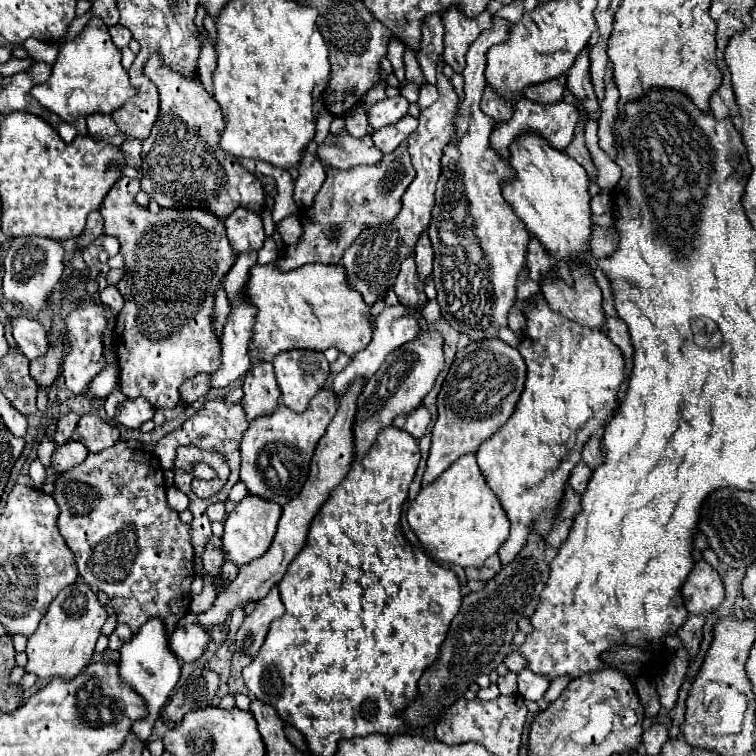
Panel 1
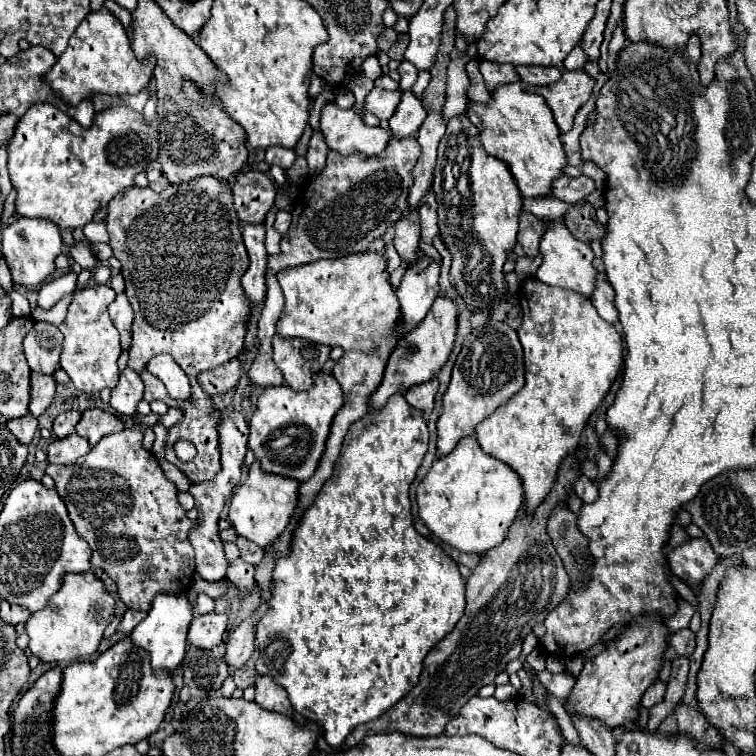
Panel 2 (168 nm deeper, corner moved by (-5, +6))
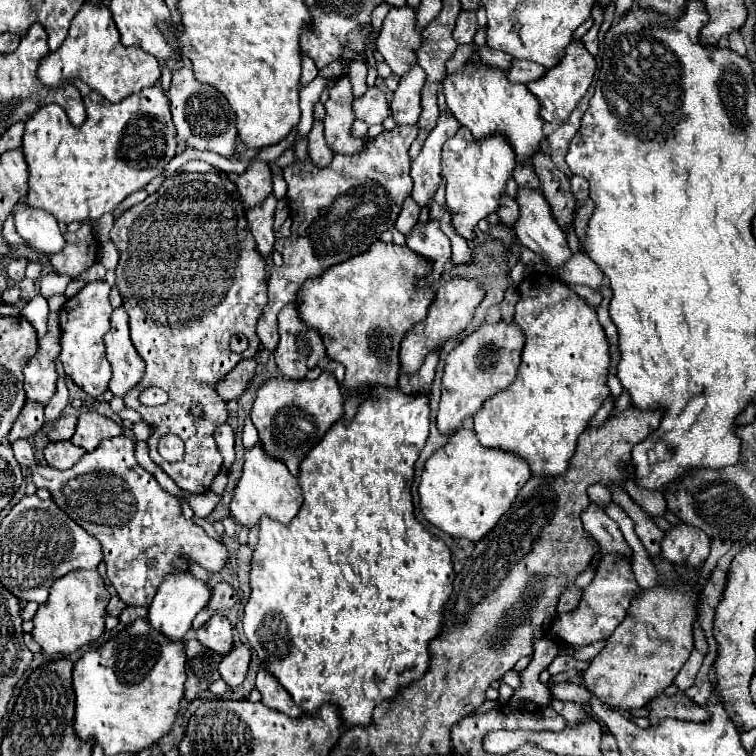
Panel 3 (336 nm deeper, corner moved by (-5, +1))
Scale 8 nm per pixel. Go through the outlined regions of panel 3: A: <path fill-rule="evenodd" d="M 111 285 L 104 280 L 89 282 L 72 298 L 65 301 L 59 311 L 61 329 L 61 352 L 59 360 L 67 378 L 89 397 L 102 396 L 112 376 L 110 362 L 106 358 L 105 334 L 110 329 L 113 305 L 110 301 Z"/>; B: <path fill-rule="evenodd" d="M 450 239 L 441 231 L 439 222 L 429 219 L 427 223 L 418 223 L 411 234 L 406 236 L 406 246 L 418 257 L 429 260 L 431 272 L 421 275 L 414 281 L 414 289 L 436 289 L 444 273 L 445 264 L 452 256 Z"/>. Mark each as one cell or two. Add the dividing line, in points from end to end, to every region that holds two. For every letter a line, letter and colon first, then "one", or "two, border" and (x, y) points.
A: one
B: one

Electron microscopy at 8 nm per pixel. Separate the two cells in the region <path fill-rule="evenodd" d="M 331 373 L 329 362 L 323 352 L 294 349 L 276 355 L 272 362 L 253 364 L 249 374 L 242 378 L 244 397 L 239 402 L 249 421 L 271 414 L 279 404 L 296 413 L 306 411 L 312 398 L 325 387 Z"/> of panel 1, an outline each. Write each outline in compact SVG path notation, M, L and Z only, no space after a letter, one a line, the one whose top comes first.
M294 349L276 355L272 361L275 379L281 392L280 403L296 413L306 411L312 398L325 387L331 373L329 362L323 352L308 349Z
M272 362L253 364L242 378L244 397L239 402L249 421L271 414L280 404L281 392L275 379Z

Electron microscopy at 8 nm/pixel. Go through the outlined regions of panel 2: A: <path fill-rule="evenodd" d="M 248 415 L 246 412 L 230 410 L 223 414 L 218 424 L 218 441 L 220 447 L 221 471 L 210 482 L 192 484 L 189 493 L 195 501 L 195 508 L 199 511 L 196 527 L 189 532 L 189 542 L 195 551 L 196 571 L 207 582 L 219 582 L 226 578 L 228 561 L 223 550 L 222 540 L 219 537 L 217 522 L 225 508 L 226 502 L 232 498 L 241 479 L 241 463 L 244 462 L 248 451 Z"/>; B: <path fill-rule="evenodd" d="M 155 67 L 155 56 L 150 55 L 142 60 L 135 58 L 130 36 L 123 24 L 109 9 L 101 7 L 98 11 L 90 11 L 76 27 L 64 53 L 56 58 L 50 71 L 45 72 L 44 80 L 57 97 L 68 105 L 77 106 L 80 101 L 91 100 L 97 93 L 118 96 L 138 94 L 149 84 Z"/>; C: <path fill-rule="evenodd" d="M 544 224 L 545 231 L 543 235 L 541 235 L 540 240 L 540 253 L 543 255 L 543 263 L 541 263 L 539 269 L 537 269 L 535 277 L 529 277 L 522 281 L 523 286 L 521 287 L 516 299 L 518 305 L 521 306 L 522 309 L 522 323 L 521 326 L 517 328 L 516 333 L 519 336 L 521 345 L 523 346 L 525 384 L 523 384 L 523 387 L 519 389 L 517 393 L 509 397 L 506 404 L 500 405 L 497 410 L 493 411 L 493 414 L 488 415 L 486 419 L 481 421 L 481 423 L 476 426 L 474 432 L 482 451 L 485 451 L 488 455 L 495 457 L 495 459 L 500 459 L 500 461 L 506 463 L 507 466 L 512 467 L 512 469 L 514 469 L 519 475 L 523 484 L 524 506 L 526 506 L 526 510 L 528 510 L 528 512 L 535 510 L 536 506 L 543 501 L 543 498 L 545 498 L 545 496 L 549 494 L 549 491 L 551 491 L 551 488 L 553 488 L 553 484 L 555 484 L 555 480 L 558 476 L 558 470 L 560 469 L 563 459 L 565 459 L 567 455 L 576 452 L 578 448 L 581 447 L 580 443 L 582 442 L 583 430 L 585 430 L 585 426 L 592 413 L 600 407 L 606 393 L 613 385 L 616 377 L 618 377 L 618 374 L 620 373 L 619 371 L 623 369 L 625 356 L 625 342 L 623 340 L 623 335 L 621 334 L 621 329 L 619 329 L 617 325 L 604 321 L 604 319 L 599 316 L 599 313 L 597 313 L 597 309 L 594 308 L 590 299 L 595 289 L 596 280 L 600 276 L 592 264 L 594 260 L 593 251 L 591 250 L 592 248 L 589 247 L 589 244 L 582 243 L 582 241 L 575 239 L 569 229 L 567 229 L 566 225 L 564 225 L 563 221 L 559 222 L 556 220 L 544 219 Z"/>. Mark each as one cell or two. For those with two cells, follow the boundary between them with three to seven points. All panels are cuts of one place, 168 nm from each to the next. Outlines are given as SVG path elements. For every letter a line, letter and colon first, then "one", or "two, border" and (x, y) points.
A: one
B: one
C: two, border (536, 276), (537, 279), (548, 284), (574, 290), (589, 298)

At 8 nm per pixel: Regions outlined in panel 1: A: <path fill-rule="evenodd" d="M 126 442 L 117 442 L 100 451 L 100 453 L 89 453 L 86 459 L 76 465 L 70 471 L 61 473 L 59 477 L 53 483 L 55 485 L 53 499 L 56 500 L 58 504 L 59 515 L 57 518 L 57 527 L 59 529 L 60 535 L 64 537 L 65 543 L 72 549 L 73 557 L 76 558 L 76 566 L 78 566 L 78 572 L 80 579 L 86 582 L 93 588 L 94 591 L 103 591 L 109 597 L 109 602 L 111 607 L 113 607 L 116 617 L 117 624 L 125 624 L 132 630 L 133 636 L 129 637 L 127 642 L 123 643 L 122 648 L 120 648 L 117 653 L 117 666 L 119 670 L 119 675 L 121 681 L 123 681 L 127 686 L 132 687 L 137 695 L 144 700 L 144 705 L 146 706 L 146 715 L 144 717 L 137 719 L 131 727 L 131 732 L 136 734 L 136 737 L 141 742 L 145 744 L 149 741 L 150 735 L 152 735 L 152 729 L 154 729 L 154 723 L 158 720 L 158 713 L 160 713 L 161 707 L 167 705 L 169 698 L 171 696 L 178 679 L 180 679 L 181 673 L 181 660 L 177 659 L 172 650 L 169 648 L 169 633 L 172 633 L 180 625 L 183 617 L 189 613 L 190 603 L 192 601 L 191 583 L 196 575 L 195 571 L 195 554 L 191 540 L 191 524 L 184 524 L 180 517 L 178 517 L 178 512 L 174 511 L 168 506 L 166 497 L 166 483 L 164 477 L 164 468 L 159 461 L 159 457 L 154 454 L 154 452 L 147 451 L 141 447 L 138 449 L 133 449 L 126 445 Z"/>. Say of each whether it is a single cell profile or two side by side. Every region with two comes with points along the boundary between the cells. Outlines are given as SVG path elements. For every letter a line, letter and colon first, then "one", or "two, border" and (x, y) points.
A: two, border (133, 634), (150, 618), (155, 617), (161, 621), (168, 634)

